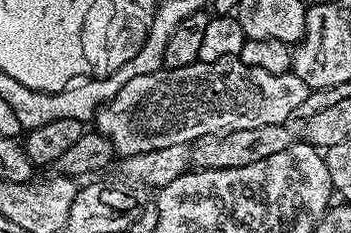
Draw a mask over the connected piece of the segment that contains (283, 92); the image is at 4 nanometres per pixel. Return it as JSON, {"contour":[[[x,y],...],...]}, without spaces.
{"contour":[[[239,57],[218,59],[214,63],[199,60],[190,63],[190,67],[163,68],[150,75],[138,75],[138,79],[130,79],[130,83],[126,83],[126,87],[122,87],[114,99],[96,110],[94,125],[121,158],[133,157],[146,151],[195,143],[207,133],[283,125],[300,104],[306,103],[309,92],[306,83],[302,83],[302,79],[298,79],[294,72],[270,75],[270,71],[262,71],[262,67],[246,67]]]}

